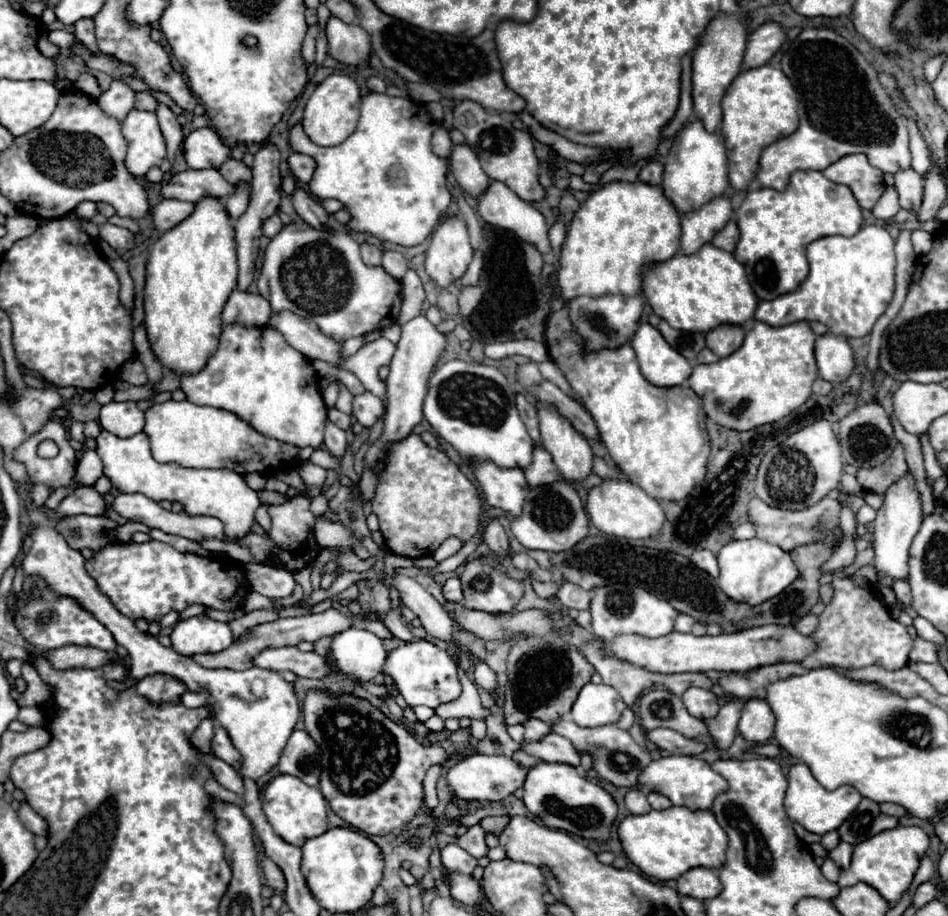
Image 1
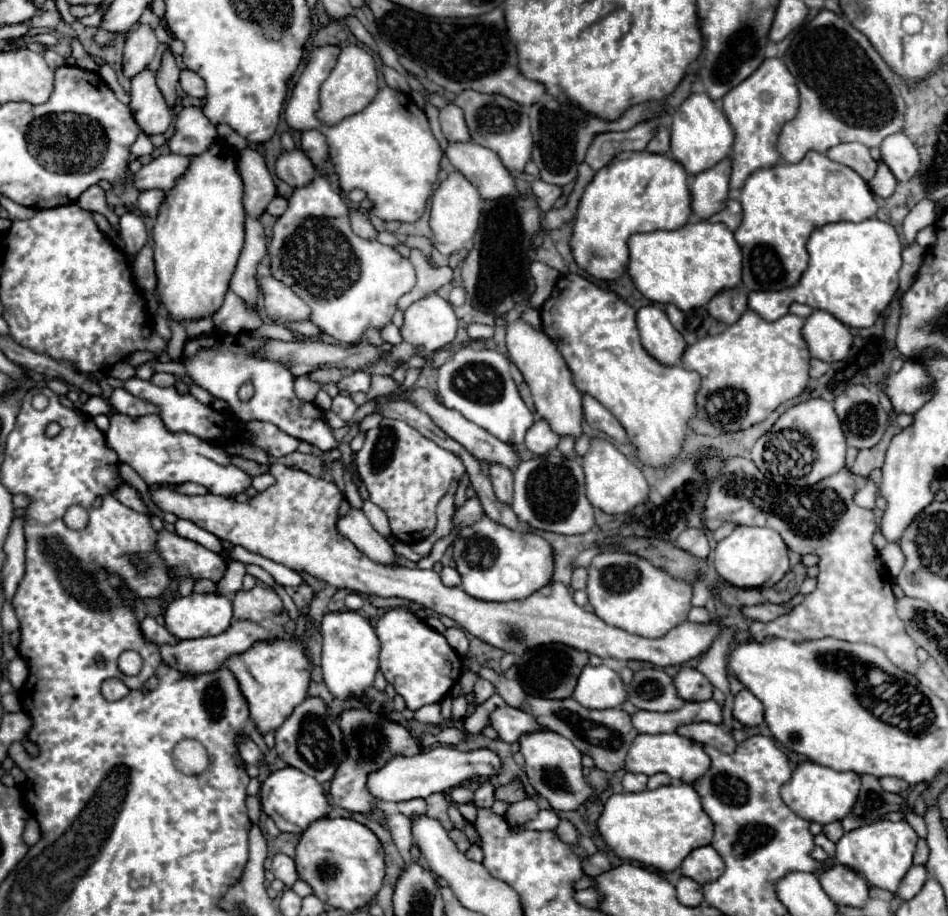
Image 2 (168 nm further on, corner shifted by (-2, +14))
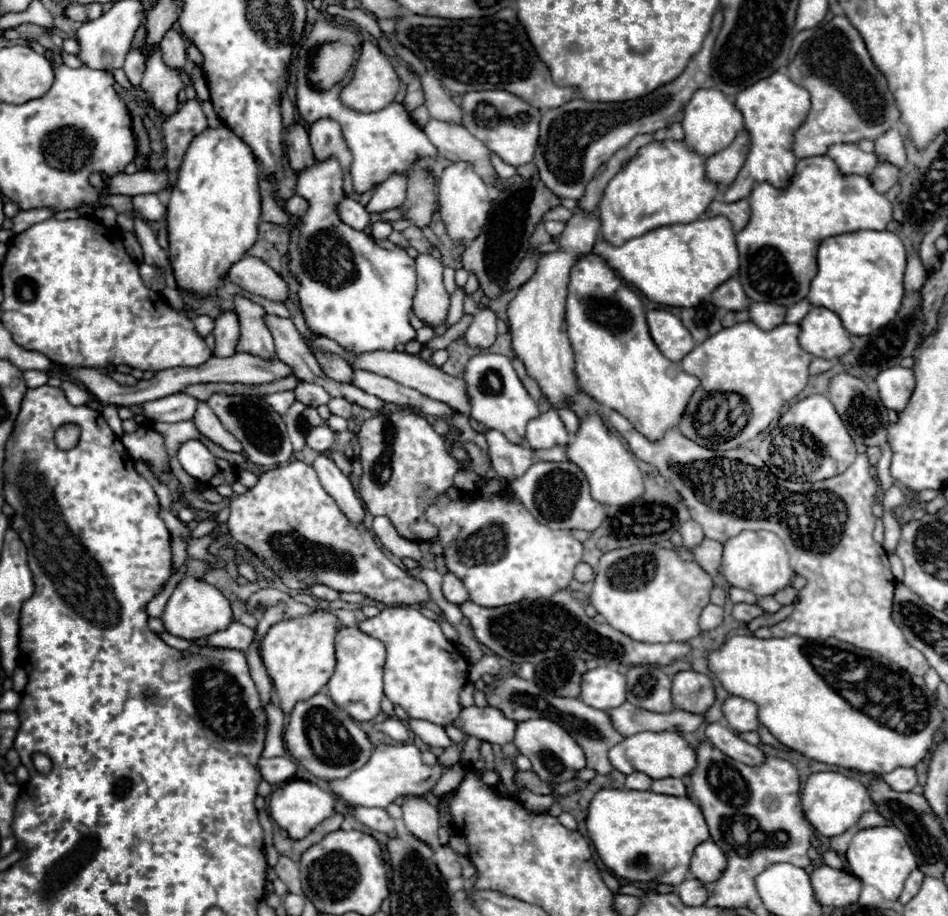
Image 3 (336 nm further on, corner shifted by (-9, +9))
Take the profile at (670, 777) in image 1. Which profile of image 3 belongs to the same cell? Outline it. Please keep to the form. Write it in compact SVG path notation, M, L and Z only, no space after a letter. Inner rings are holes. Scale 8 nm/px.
M664 731L664 733L636 733L632 737L626 737L624 743L618 743L612 747L608 753L610 763L614 769L622 771L624 775L630 775L634 771L646 773L652 779L664 779L664 777L686 777L696 769L696 751L688 745L688 741L674 731Z

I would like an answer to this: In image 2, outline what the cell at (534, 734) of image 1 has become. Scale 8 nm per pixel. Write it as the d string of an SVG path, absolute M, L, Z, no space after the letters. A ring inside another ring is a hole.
M481 666L479 676L485 678L485 680L489 680L489 682L497 688L497 694L499 694L509 706L519 708L521 702L525 700L525 692L523 692L523 688L521 688L521 684L519 684L517 680L509 680L509 678L505 678L503 674L497 674L497 672L495 672L493 668L489 668L489 666Z

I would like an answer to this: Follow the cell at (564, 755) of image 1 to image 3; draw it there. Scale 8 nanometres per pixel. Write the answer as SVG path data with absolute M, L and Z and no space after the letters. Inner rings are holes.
M476 705L462 709L454 725L462 729L466 735L474 735L480 741L498 743L498 745L506 745L514 741L514 733L518 727L518 723L508 719L500 709L494 707L480 709Z

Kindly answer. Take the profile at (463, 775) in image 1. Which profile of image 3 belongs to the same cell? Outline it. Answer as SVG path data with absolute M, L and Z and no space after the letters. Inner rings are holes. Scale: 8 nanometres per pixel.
M378 745L376 751L372 753L370 761L364 767L352 771L352 775L348 775L348 779L332 781L330 787L336 795L340 795L352 807L356 807L356 805L388 807L398 797L426 795L426 791L434 791L434 787L438 785L438 781L446 769L448 767L444 767L442 763L426 765L420 759L420 751L414 745Z

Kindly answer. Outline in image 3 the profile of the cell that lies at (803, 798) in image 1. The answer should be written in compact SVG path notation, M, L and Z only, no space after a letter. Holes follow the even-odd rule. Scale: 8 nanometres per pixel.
M820 771L820 773L812 773L808 781L804 783L802 809L804 809L806 819L812 823L812 827L820 835L834 837L854 827L860 815L872 809L872 799L868 795L868 789L858 779L846 777L838 771Z

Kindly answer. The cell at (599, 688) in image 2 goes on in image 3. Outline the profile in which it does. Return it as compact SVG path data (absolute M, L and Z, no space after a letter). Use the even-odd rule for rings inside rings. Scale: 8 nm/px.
M596 667L582 675L580 699L602 711L620 707L626 701L626 677L612 667Z

